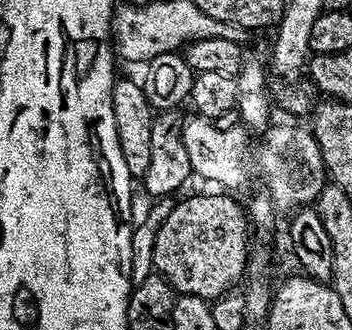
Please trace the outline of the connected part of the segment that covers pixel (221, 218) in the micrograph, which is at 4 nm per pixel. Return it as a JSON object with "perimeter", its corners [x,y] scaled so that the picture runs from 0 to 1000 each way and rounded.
{"perimeter":[[[614,582],[625,588],[557,588],[548,600],[523,600],[514,612],[503,609],[491,621],[483,655],[472,655],[466,676],[449,691],[449,715],[438,727],[438,818],[440,827],[455,830],[469,842],[477,858],[489,864],[491,879],[500,882],[503,894],[514,891],[548,891],[565,903],[585,903],[594,909],[611,909],[634,903],[639,891],[651,888],[662,876],[659,867],[670,852],[696,839],[710,779],[710,748],[705,752],[705,697],[710,703],[710,670],[707,652],[699,645],[690,621],[679,624],[668,612],[662,591],[648,582]]]}

